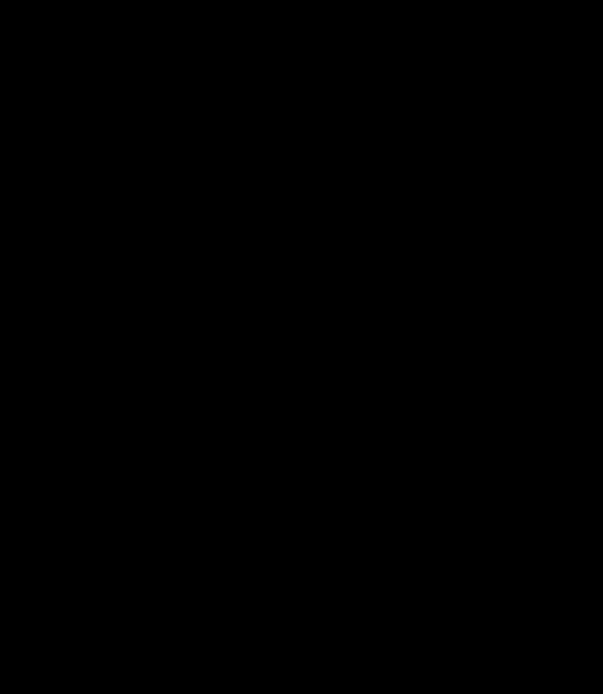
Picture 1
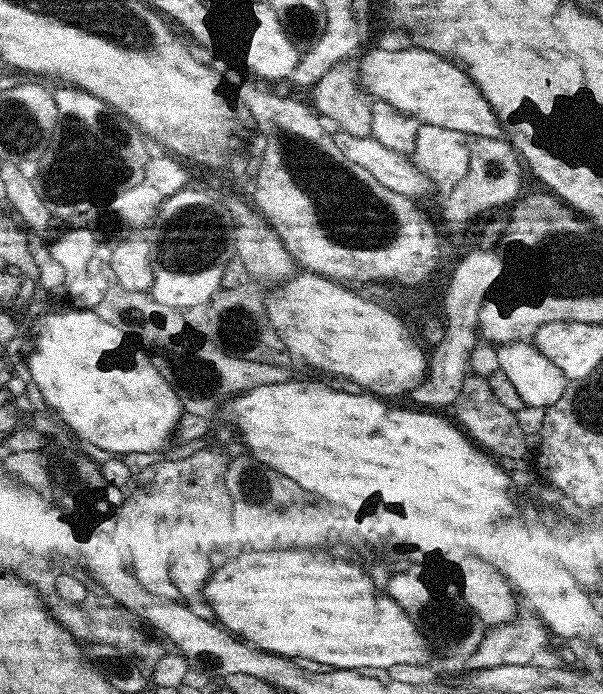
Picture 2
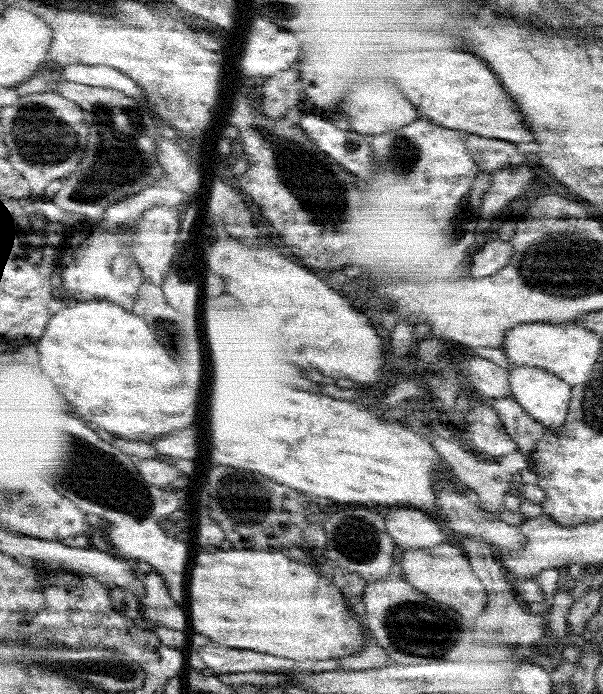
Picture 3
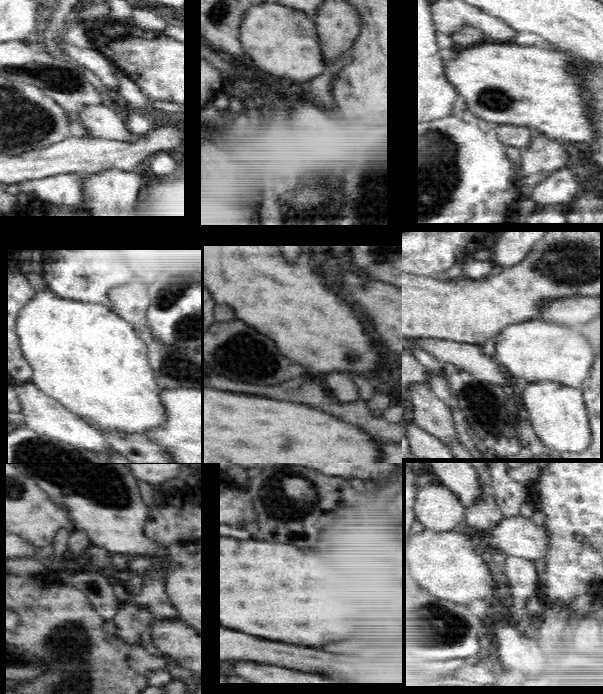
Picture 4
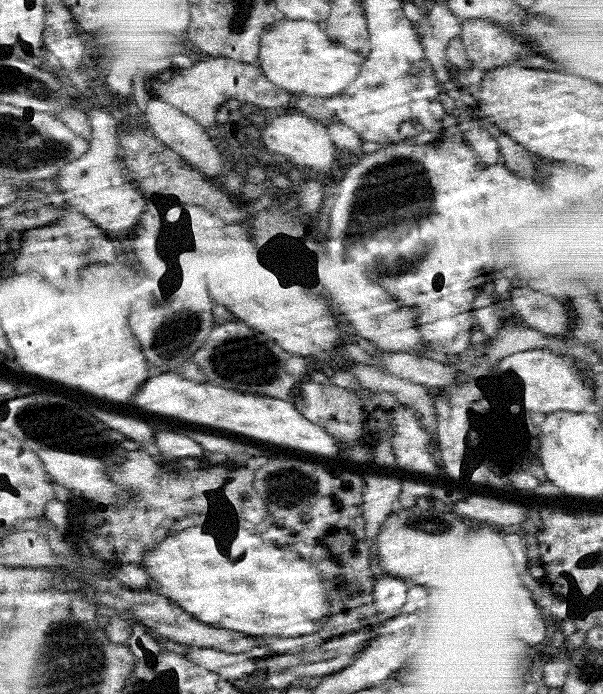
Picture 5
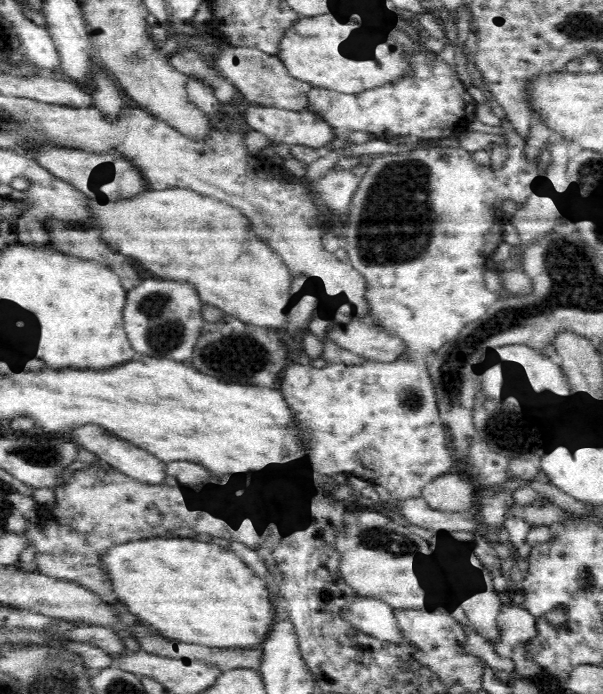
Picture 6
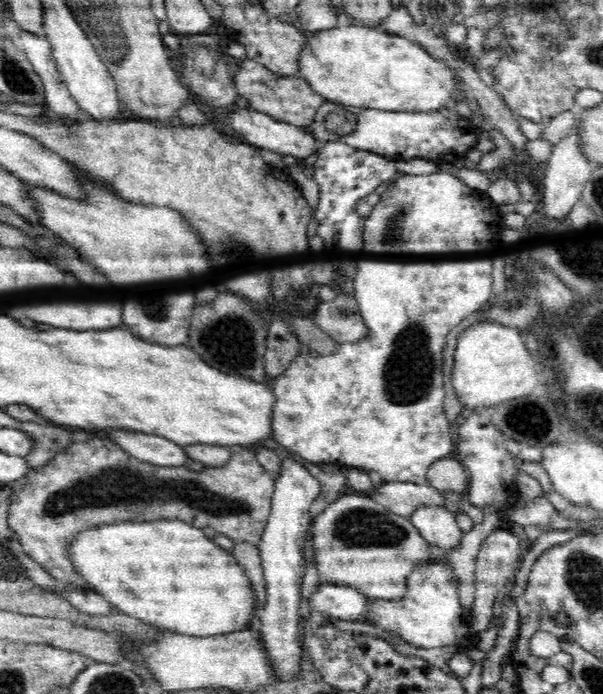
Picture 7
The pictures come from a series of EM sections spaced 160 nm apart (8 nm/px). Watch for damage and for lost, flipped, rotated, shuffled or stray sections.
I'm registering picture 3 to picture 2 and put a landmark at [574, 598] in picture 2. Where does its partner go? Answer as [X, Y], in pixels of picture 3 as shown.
[556, 597]

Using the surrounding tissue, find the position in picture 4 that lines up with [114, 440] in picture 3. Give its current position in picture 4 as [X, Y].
[106, 456]

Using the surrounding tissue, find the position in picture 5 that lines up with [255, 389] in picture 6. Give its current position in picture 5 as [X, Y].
[260, 403]

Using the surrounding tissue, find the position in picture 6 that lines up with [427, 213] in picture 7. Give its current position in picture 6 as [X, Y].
[425, 194]

